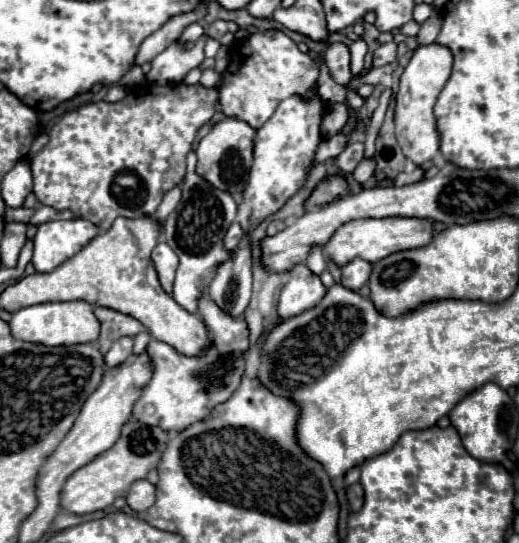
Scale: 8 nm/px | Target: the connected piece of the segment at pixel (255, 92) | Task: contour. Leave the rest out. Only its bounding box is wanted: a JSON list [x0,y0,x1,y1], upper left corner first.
[220,30,318,130]

